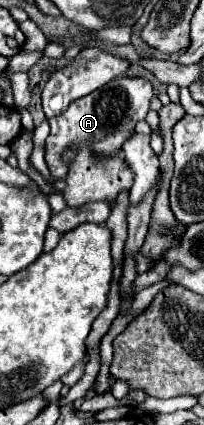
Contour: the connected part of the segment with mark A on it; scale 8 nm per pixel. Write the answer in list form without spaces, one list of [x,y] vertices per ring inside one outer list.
[[[117,77],[105,87],[93,91],[87,97],[81,97],[69,105],[67,111],[49,119],[51,133],[47,137],[45,161],[49,165],[49,173],[53,179],[65,179],[71,163],[75,161],[75,153],[81,147],[93,149],[95,155],[111,157],[121,153],[123,141],[133,133],[135,123],[145,119],[149,111],[149,101],[153,97],[153,87],[147,79],[141,77]]]

